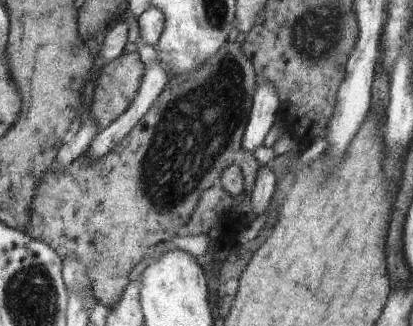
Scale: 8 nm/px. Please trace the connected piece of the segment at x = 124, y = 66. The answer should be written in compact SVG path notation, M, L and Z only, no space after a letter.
M126 51L118 58L112 60L112 62L104 63L97 80L97 86L94 90L94 98L90 112L100 130L112 124L118 116L122 116L126 112L126 108L130 108L130 102L136 98L140 84L142 84L144 71L145 66L140 61L138 51Z

